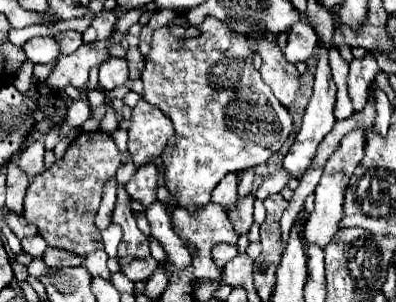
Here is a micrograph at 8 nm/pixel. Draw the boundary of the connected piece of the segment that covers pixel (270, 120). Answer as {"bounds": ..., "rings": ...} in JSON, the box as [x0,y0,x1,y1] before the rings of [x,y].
{"bounds":[142,17,292,213],"rings":[[[208,17],[202,25],[198,25],[198,29],[202,31],[202,35],[198,39],[176,39],[168,33],[166,27],[160,27],[154,31],[154,37],[152,37],[152,43],[150,43],[150,53],[146,55],[146,67],[144,67],[144,93],[142,97],[146,101],[150,101],[152,105],[158,105],[172,121],[174,121],[174,127],[176,127],[176,137],[174,141],[170,141],[170,145],[166,147],[166,153],[162,155],[164,159],[164,165],[166,165],[166,187],[170,189],[170,193],[178,199],[178,207],[184,207],[188,213],[196,213],[200,207],[204,207],[208,201],[210,201],[210,193],[212,189],[218,185],[218,181],[230,173],[230,171],[242,171],[242,169],[248,169],[248,167],[258,167],[262,163],[268,161],[270,155],[274,155],[288,139],[288,135],[292,133],[292,117],[288,113],[286,107],[280,105],[280,101],[274,97],[274,93],[270,93],[270,87],[262,81],[260,73],[252,67],[252,49],[248,47],[246,43],[246,37],[242,37],[240,33],[234,33],[230,29],[226,29],[226,25],[222,25],[222,21],[214,19],[214,17]]]}

